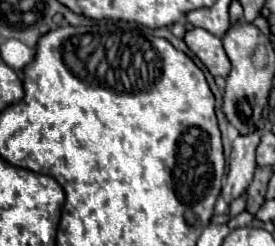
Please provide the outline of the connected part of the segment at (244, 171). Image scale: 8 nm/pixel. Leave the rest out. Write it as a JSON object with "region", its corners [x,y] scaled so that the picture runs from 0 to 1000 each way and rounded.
{"region":[[[927,533],[920,549],[884,549],[862,557],[847,573],[847,622],[840,622],[840,663],[833,663],[833,703],[825,703],[825,744],[811,752],[804,801],[833,825],[840,801],[862,809],[876,801],[913,736],[920,736],[920,703],[927,703],[927,606],[942,581],[942,533]]]}

